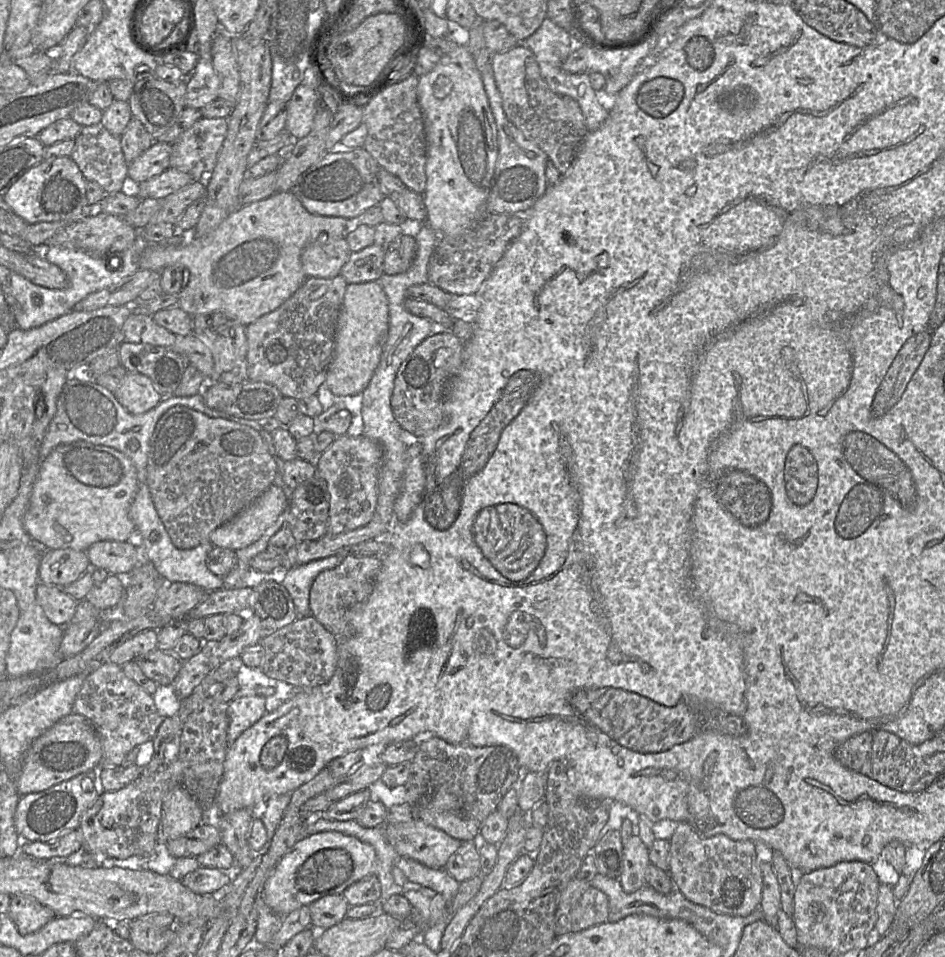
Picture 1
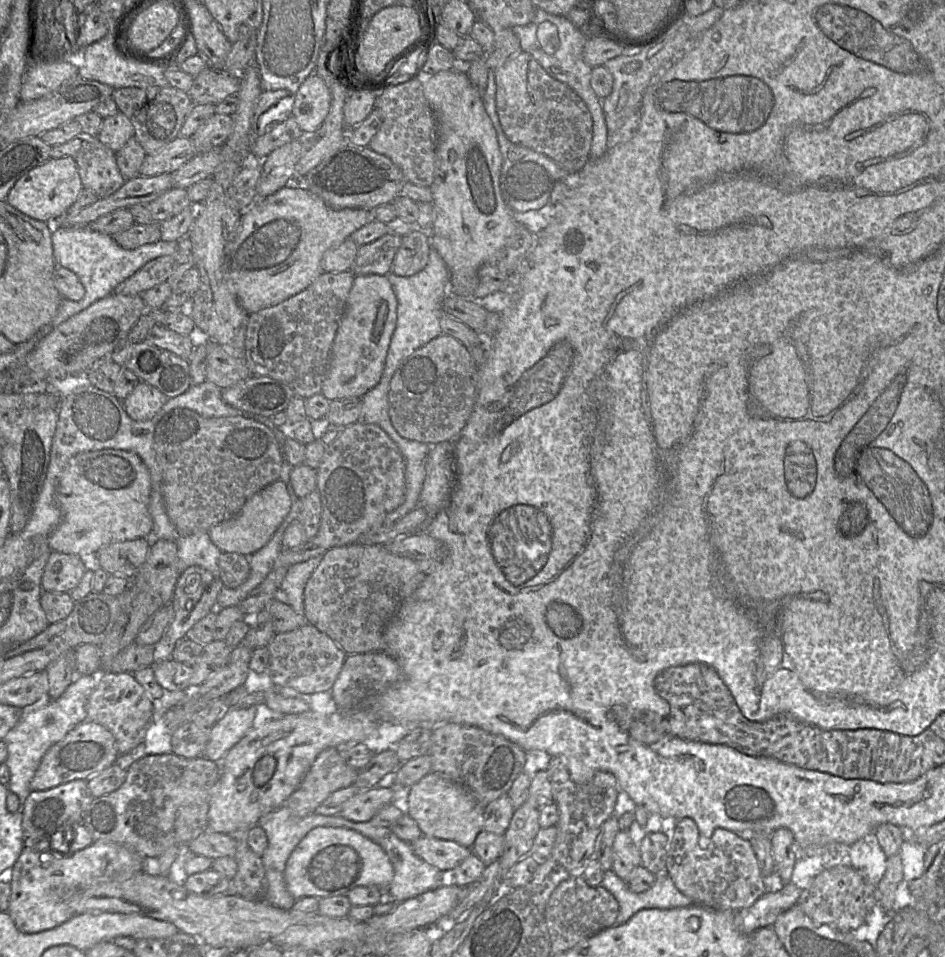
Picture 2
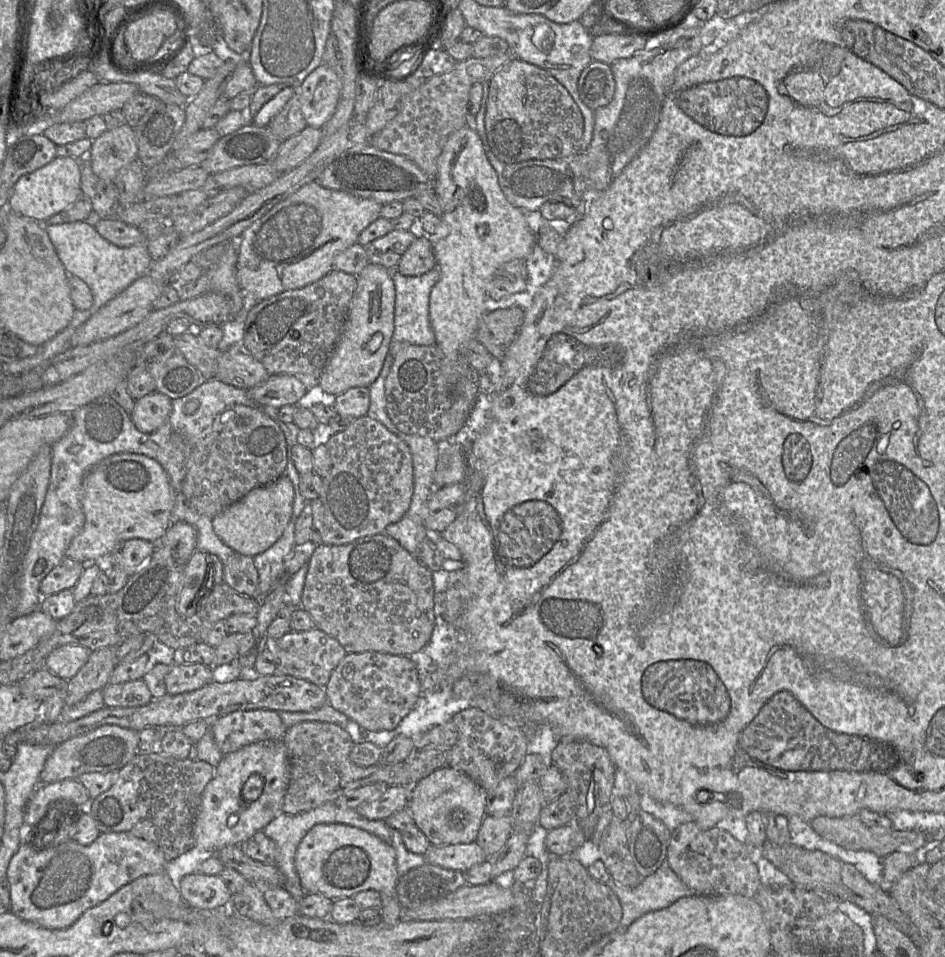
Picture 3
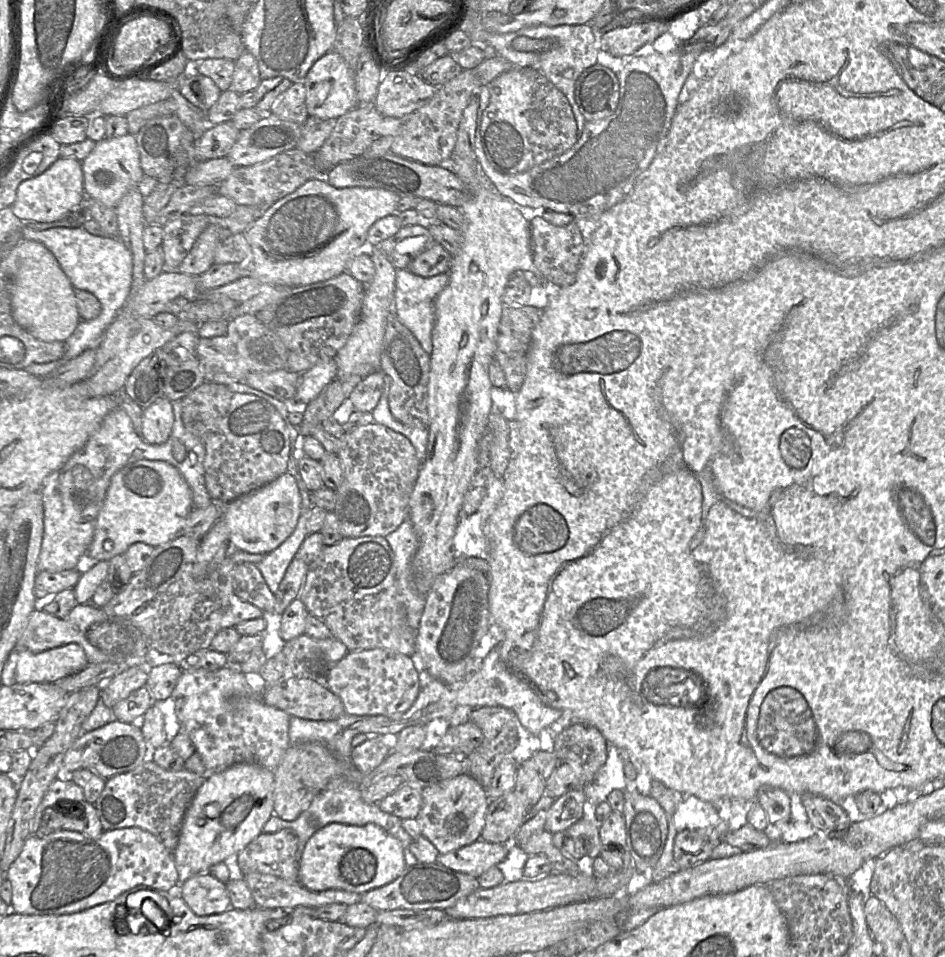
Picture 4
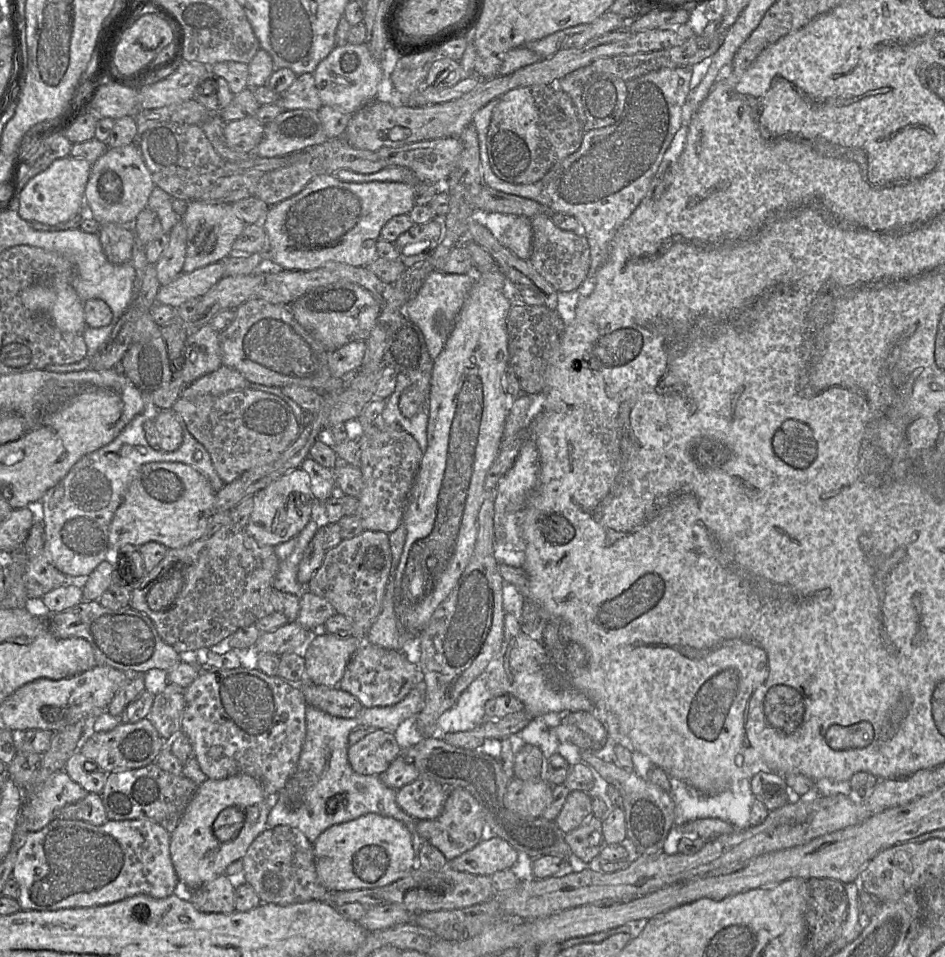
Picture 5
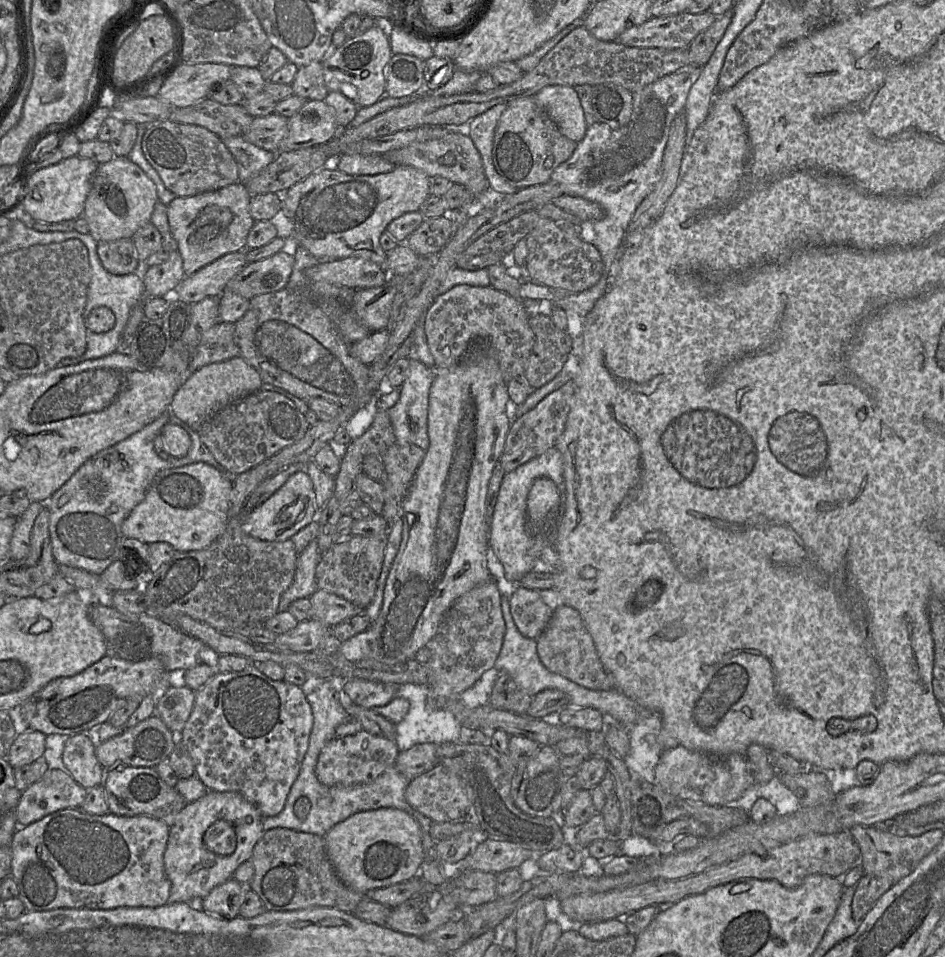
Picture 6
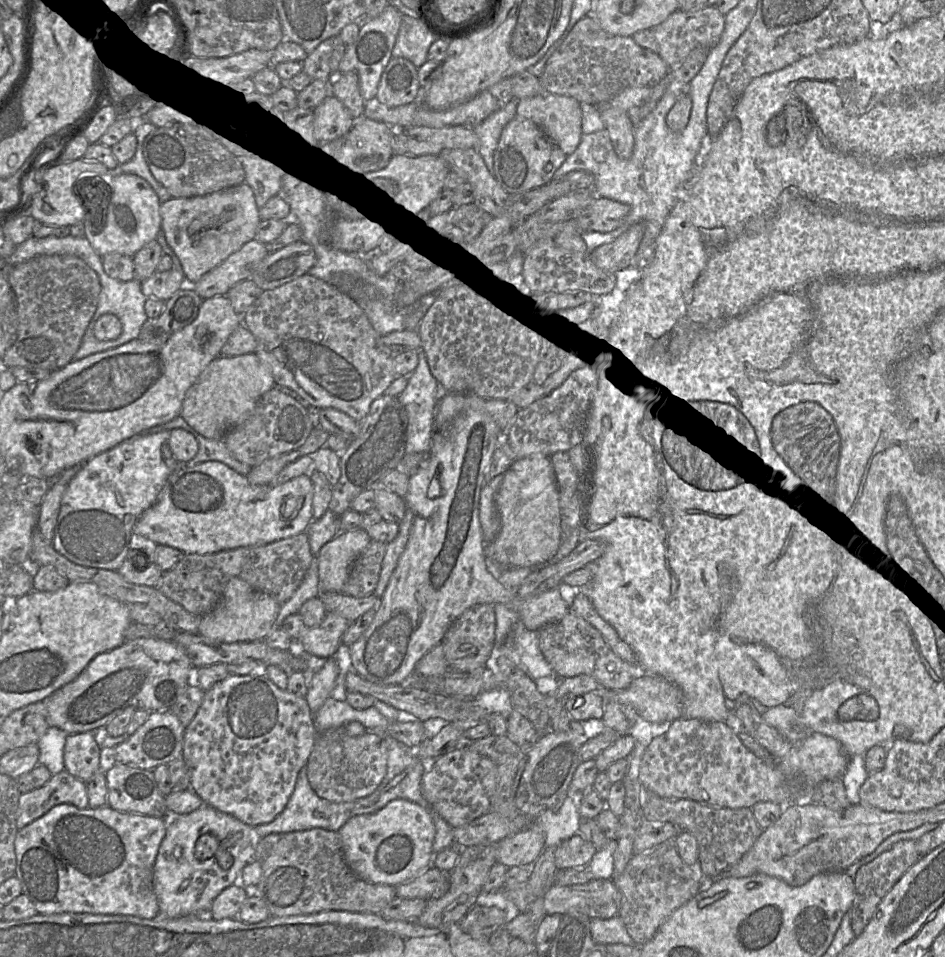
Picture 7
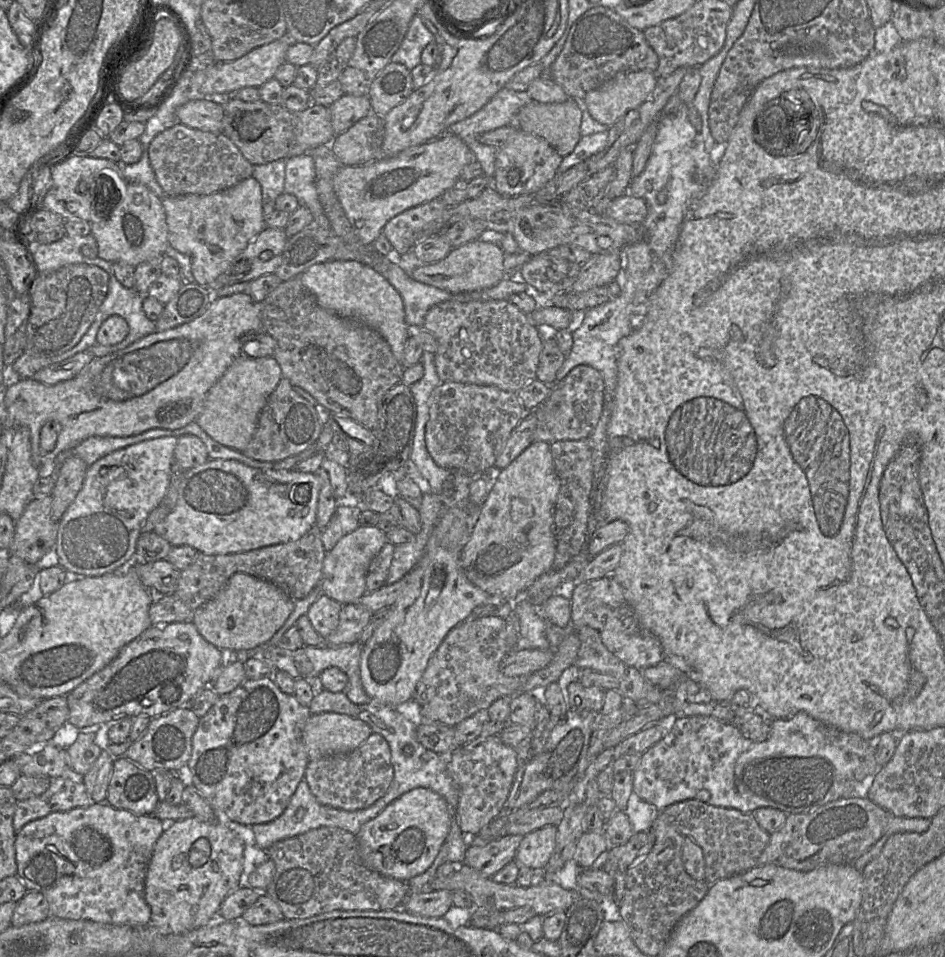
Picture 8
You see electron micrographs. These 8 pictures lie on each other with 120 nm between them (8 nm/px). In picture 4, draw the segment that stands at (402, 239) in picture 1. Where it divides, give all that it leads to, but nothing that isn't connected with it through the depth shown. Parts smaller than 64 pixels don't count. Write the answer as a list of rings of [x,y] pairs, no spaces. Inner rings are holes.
[[[434,241],[413,259],[407,270],[421,277],[432,277],[448,273],[453,255]]]

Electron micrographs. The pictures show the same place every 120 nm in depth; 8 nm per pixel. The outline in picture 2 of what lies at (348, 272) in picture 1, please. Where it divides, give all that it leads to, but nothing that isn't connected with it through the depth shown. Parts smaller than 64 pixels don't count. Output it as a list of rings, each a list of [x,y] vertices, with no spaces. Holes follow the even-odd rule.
[[[386,234],[359,247],[355,263],[350,271],[357,275],[387,275],[401,245],[402,237]]]

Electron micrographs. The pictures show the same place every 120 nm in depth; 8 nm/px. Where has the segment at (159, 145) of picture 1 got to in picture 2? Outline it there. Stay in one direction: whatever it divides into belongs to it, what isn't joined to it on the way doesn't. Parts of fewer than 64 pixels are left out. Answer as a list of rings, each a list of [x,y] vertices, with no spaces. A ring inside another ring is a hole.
[[[177,137],[152,155],[146,155],[139,171],[140,176],[151,177],[171,174],[198,154],[190,138]]]

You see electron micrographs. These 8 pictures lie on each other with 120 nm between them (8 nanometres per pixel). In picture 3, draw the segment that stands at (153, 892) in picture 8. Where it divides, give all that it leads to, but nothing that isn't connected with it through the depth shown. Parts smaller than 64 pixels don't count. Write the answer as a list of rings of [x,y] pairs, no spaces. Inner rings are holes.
[[[283,740],[253,743],[223,755],[202,794],[194,821],[195,846],[215,853],[229,845],[240,845],[256,832],[263,831],[268,823],[282,813],[289,780],[290,764]]]

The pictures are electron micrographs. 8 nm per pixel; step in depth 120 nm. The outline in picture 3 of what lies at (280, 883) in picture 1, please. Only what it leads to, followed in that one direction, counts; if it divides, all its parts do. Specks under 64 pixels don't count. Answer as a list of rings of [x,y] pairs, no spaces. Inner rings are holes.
[[[317,824],[308,831],[298,845],[295,866],[301,886],[306,894],[316,894],[333,901],[353,898],[361,891],[375,890],[381,896],[381,917],[379,926],[393,926],[402,920],[402,907],[397,898],[396,885],[399,874],[396,867],[396,852],[392,846],[377,836],[346,824]]]

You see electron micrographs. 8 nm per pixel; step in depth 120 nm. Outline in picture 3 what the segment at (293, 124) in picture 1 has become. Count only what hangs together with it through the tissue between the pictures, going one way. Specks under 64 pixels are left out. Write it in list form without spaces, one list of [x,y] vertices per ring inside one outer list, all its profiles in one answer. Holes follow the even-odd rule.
[[[322,63],[297,89],[307,126],[321,129],[334,114],[340,98],[341,87],[337,74]]]

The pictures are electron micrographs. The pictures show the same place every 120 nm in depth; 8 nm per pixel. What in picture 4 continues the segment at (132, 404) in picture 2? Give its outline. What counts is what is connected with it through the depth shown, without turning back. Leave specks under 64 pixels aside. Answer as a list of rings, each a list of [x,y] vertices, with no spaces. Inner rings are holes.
[[[157,399],[143,411],[142,434],[150,444],[165,443],[172,432],[174,411],[172,401]]]

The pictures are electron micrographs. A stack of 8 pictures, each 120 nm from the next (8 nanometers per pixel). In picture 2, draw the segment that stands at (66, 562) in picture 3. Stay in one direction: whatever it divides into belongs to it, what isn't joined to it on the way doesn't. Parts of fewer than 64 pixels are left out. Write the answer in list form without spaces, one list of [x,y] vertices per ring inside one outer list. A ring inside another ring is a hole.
[[[52,551],[44,568],[42,589],[48,592],[70,593],[86,571],[80,556]]]

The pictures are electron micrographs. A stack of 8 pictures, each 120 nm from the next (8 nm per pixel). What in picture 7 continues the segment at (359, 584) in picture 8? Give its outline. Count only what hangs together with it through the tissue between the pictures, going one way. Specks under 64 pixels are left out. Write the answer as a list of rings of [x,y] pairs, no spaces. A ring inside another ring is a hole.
[[[365,529],[340,532],[326,543],[317,555],[319,583],[322,592],[341,593],[356,558],[370,544]]]

